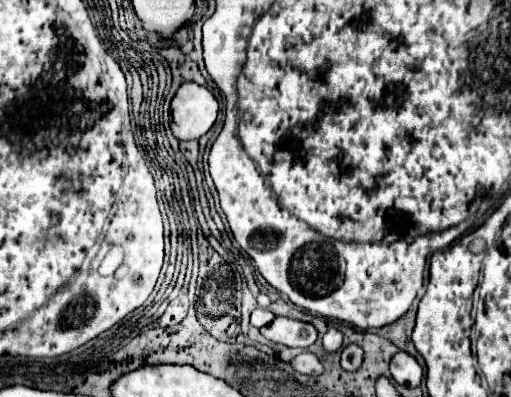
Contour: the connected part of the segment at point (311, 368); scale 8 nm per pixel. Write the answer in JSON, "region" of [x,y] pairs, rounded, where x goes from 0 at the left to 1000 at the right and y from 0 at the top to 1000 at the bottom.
{"region":[[[601,882],[589,887],[581,902],[573,902],[566,917],[589,942],[624,942],[624,907],[616,892],[609,892]]]}

